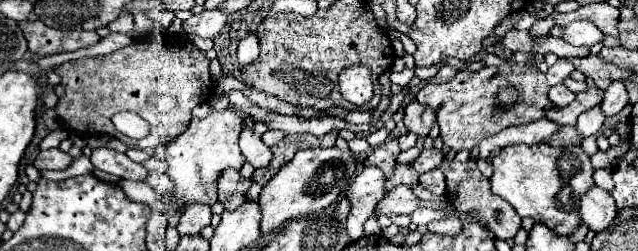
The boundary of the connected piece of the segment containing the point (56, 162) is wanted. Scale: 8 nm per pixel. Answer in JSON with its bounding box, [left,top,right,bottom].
[34,148,72,170]

